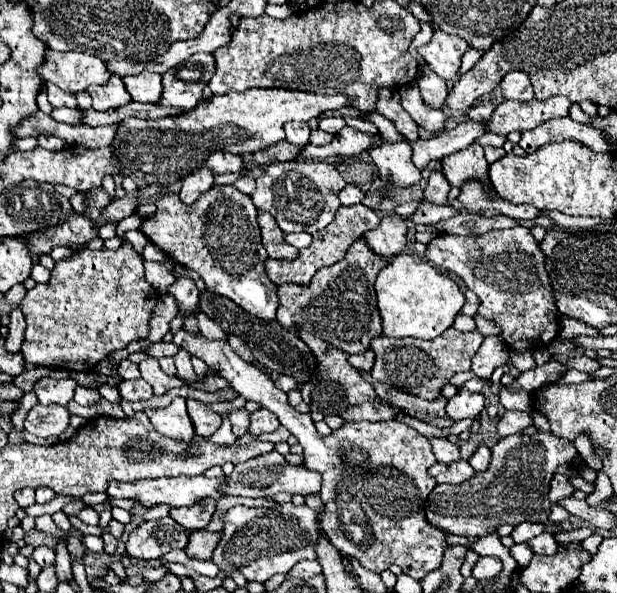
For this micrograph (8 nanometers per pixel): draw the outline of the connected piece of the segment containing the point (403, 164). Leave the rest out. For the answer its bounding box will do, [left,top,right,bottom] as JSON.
[369,141,421,189]

